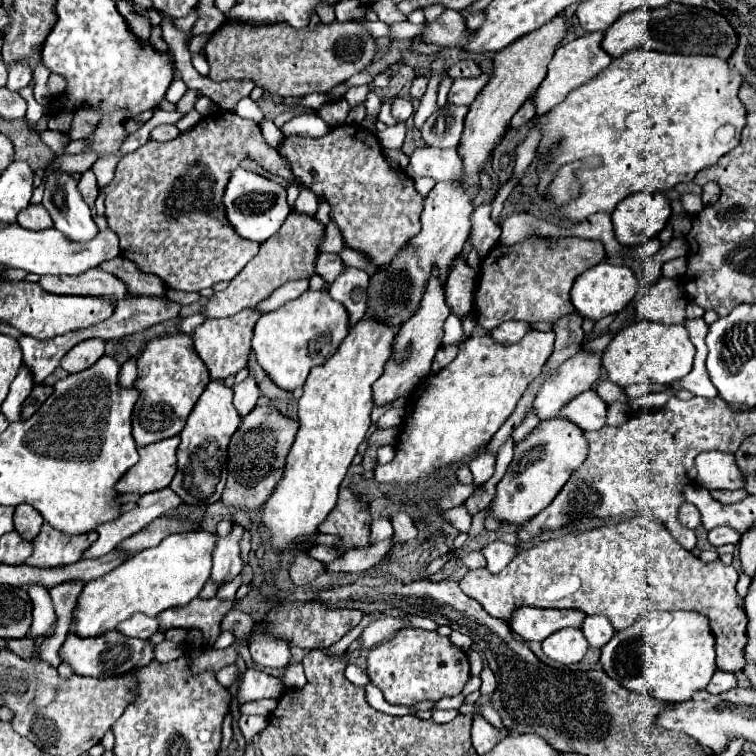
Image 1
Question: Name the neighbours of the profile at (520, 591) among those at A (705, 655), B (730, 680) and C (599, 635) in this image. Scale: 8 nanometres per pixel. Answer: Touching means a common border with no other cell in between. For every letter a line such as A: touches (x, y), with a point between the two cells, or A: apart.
A: touches (684, 610)
B: touches (725, 670)
C: touches (605, 617)

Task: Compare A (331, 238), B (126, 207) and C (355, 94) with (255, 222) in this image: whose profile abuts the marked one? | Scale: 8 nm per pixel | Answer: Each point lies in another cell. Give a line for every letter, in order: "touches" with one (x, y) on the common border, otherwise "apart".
A: apart
B: touches (228, 217)
C: apart

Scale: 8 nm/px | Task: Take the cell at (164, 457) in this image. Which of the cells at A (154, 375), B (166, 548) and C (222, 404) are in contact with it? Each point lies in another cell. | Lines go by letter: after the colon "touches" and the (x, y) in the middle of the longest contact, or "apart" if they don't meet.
A: touches (158, 440)
B: apart
C: touches (176, 460)

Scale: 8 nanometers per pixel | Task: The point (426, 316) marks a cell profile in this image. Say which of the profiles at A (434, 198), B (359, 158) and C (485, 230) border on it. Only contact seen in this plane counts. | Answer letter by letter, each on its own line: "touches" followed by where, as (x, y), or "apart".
A: touches (424, 293)
B: apart
C: apart

